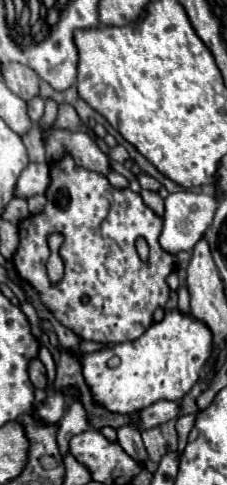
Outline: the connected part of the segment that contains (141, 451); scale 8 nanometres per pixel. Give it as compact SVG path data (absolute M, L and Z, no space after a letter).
M127 423L127 425L123 425L123 427L117 429L117 441L119 441L119 445L131 457L135 457L141 463L145 461L147 453L145 453L145 447L143 447L143 441L141 441L141 433L139 433L139 429L133 423Z

